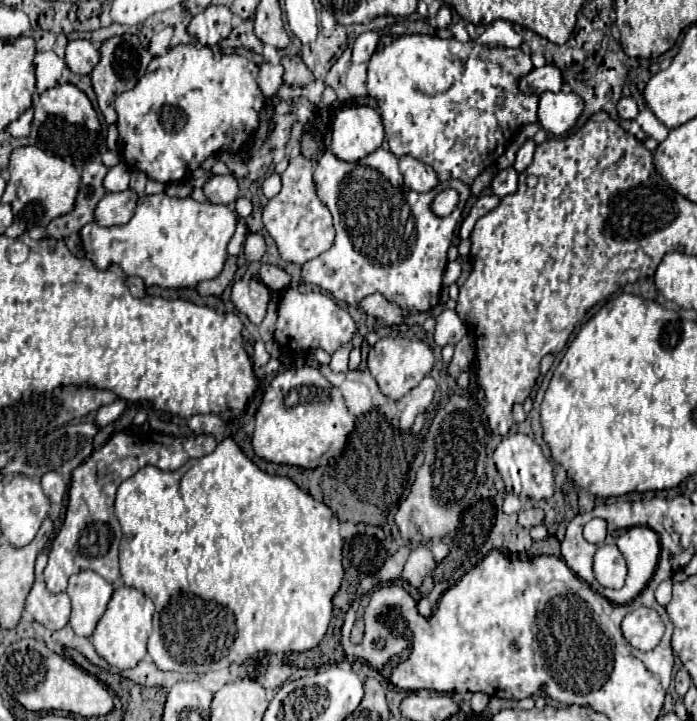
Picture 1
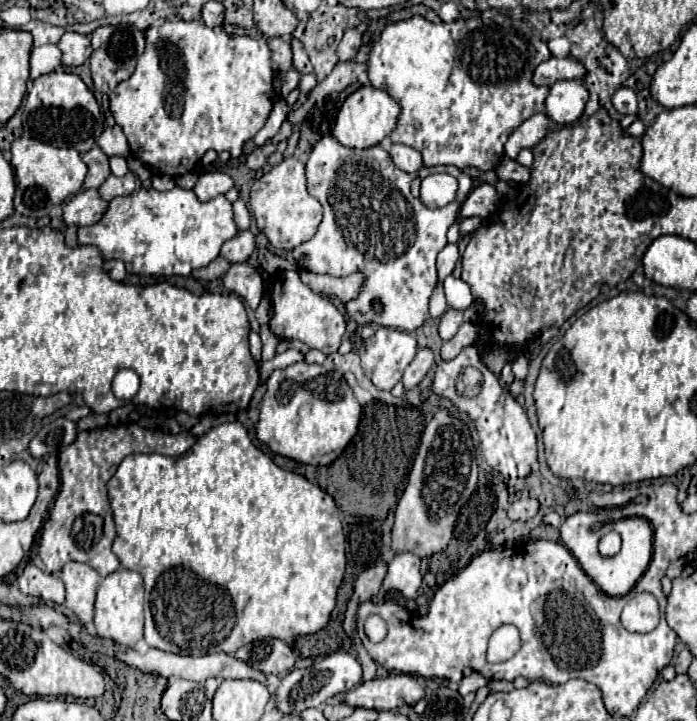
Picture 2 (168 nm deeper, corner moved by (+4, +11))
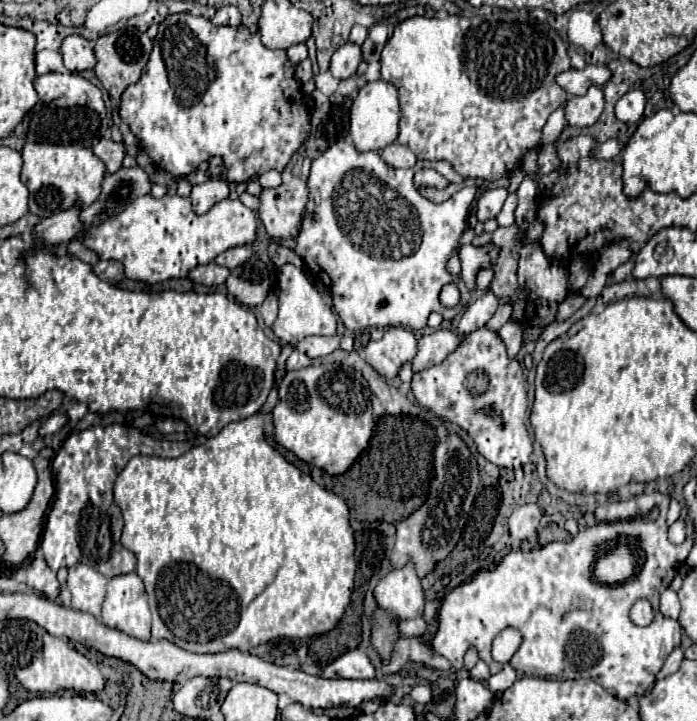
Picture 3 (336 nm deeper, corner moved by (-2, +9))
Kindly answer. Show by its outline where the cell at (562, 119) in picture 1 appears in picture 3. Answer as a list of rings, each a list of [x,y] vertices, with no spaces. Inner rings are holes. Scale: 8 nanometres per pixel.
[[[590,87],[582,97],[570,97],[566,105],[566,119],[572,127],[590,127],[604,111],[604,93],[600,87]]]

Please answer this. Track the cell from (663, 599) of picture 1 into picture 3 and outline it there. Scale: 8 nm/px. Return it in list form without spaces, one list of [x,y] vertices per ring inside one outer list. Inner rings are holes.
[[[670,587],[666,591],[662,591],[662,595],[660,595],[660,613],[664,613],[670,619],[678,619],[678,615],[680,615],[678,595]]]

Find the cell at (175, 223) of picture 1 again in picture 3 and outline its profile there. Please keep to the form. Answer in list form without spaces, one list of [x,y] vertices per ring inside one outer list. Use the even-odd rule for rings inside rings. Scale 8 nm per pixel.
[[[144,195],[134,199],[120,215],[92,227],[84,245],[96,251],[100,259],[120,261],[128,279],[154,285],[166,279],[186,277],[190,269],[214,261],[216,255],[230,247],[254,243],[256,227],[256,213],[240,201],[224,199],[208,213],[196,215],[186,197],[164,195],[162,199],[154,199],[152,195]]]

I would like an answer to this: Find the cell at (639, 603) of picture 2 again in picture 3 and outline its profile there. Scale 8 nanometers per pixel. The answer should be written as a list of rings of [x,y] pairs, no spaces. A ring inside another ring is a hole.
[[[640,599],[632,611],[630,611],[630,619],[636,623],[636,625],[648,625],[652,621],[652,607],[646,599]]]

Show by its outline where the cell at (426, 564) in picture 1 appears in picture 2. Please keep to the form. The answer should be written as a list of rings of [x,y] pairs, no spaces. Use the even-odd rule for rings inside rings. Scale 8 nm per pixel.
[[[396,553],[396,557],[388,563],[388,573],[384,577],[384,591],[392,593],[392,591],[400,591],[404,593],[404,597],[414,599],[418,589],[420,589],[420,557],[414,553]]]

